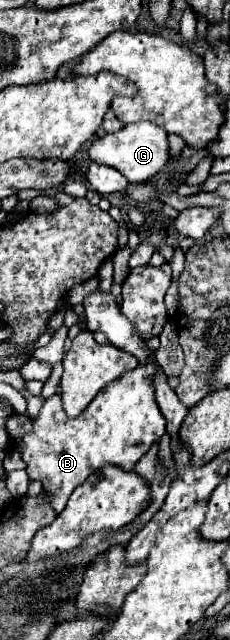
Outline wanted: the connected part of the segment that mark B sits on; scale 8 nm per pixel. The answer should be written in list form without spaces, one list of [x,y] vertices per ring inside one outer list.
[[[145,362],[145,366],[123,374],[119,382],[105,386],[77,418],[65,414],[57,394],[45,400],[39,418],[33,422],[33,432],[23,436],[23,460],[29,478],[43,482],[43,488],[53,496],[51,506],[57,512],[65,508],[71,492],[99,466],[115,462],[123,470],[133,470],[151,444],[165,434],[165,416],[159,412],[153,384],[149,382],[149,378],[153,378],[153,366],[155,362]]]

